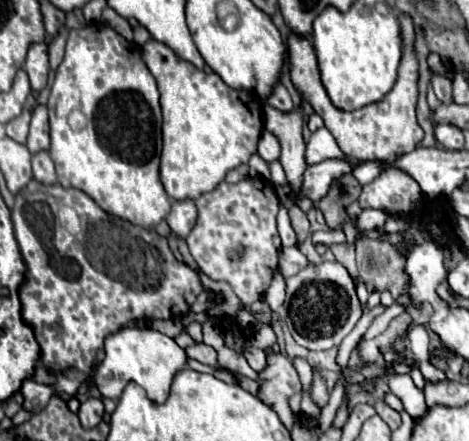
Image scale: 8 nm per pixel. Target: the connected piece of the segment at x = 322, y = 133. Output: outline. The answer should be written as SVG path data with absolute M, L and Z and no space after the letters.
M318 128L306 144L306 164L318 164L326 158L346 158L338 148L334 136L326 128Z

